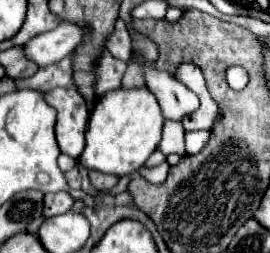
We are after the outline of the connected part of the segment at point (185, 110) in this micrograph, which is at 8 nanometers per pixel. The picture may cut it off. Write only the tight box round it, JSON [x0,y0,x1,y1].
[144,61,198,119]

